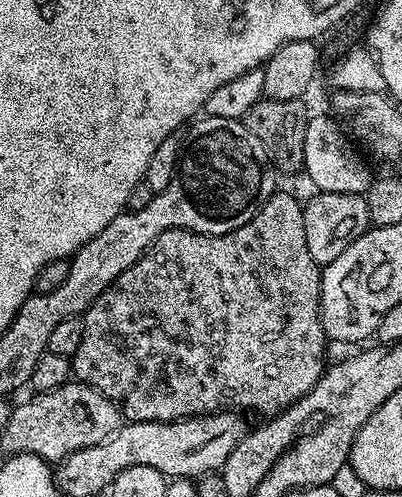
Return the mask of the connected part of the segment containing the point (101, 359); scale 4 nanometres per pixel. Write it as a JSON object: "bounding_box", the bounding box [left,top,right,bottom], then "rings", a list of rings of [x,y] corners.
{"bounding_box":[72,191,327,422],"rings":[[[274,191],[251,220],[235,231],[219,235],[196,233],[190,229],[168,229],[155,239],[155,243],[123,275],[119,275],[95,299],[90,309],[83,314],[83,343],[72,357],[72,376],[82,385],[98,389],[104,397],[119,403],[126,422],[131,421],[181,421],[184,417],[204,417],[206,413],[222,411],[246,411],[258,409],[264,415],[276,415],[286,409],[315,387],[327,368],[325,345],[327,338],[321,322],[321,270],[322,266],[311,259],[307,251],[307,231],[303,231],[302,202],[296,201],[289,193]]]}

